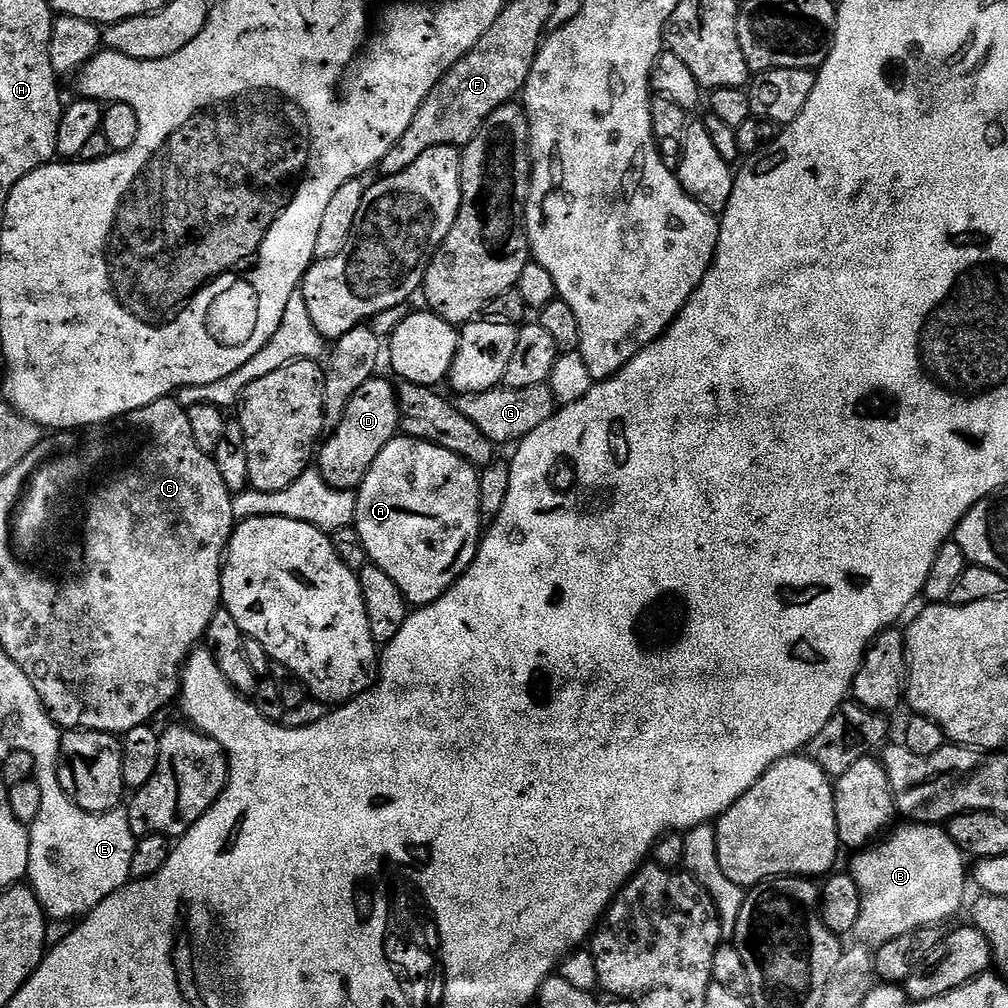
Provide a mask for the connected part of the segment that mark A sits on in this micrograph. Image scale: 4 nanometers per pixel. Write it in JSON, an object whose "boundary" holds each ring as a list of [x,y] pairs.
{"boundary":[[[403,434],[397,435],[396,439],[388,443],[374,458],[366,478],[360,483],[356,492],[356,523],[354,527],[358,530],[358,538],[362,538],[362,546],[366,546],[366,554],[369,561],[378,566],[378,570],[384,571],[394,583],[398,585],[398,590],[408,600],[409,605],[423,606],[433,604],[446,590],[450,590],[452,585],[461,574],[472,564],[472,559],[476,557],[476,550],[480,546],[482,539],[482,517],[480,514],[480,472],[470,462],[466,462],[458,454],[450,454],[450,450],[442,450],[442,446],[434,446],[425,440],[416,440],[412,436]]]}

